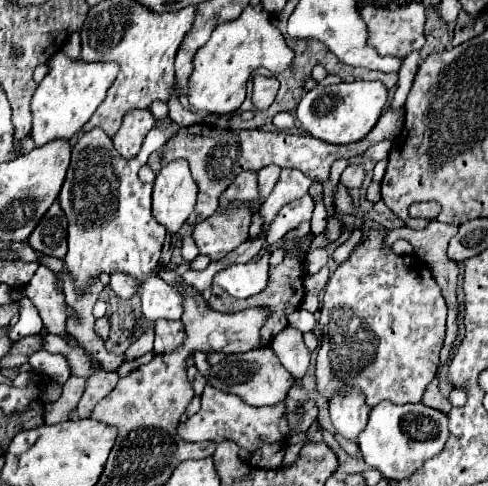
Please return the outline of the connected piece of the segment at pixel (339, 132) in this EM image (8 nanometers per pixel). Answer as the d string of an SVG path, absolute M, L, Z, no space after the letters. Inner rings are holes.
M340 82L326 88L316 86L300 100L296 116L310 136L328 144L352 144L362 140L374 128L384 110L386 98L388 90L382 82Z

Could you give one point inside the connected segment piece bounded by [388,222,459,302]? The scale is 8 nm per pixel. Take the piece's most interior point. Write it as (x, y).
(430, 245)

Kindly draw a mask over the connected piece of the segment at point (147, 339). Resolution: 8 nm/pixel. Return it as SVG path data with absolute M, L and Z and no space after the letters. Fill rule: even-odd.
M147 329L146 332L125 352L126 358L136 359L153 350L154 330Z

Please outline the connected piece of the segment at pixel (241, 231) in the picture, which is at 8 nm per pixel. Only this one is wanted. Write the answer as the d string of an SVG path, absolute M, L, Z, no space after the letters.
M219 206L212 216L194 226L192 238L200 254L210 256L210 260L220 260L249 236L253 213L246 206L229 210Z

